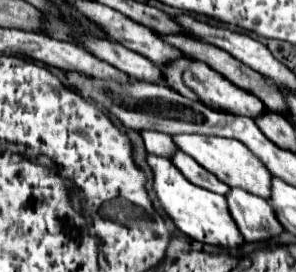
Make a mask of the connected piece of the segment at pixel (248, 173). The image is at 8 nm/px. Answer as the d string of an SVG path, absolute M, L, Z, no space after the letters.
M174 135L174 141L180 147L180 151L194 157L204 169L214 173L228 187L240 187L252 195L262 197L262 199L270 197L272 173L268 173L268 167L260 159L256 159L254 153L238 139L206 137L206 135Z

